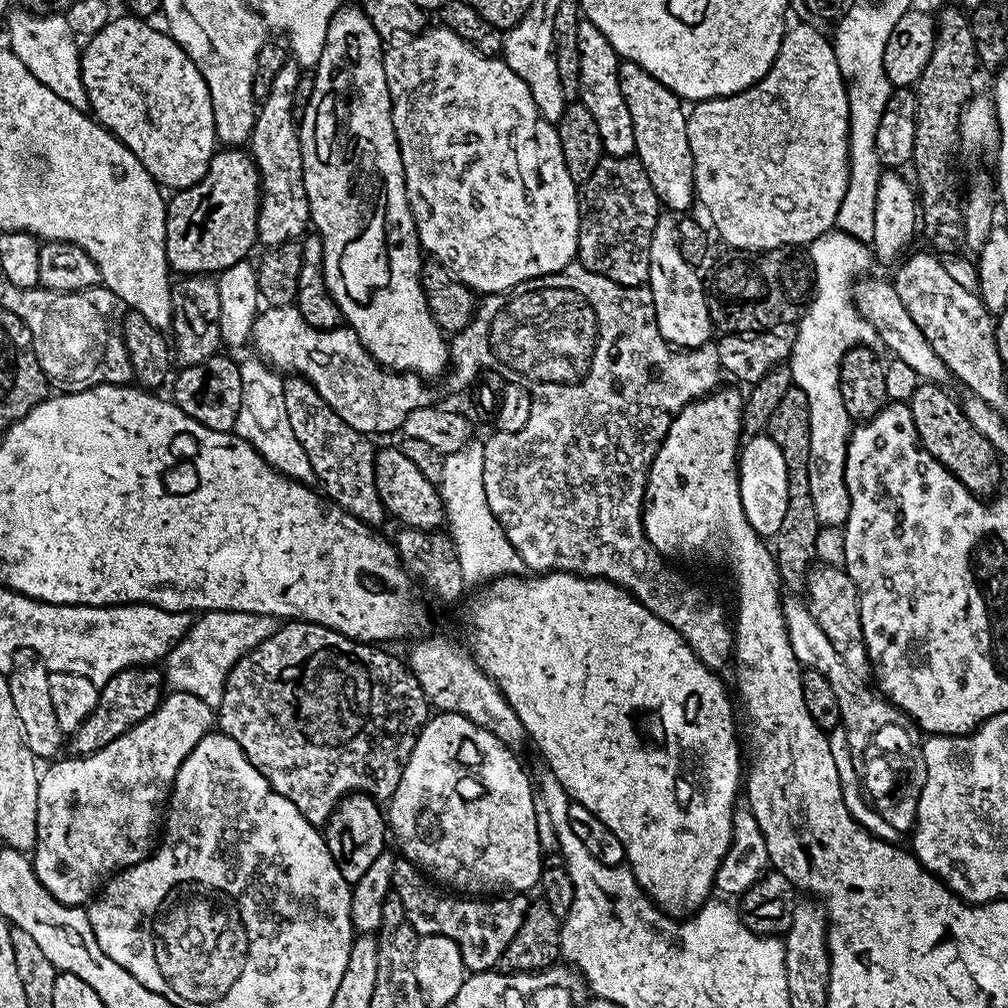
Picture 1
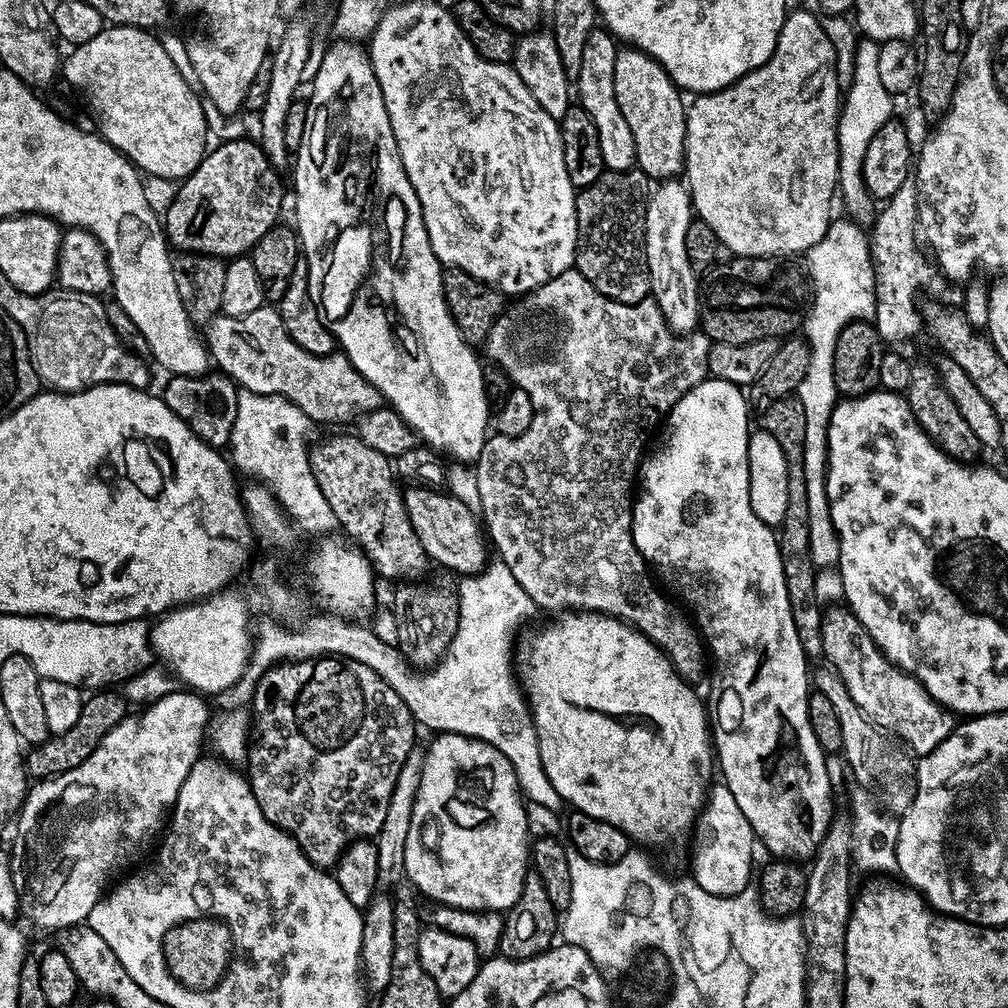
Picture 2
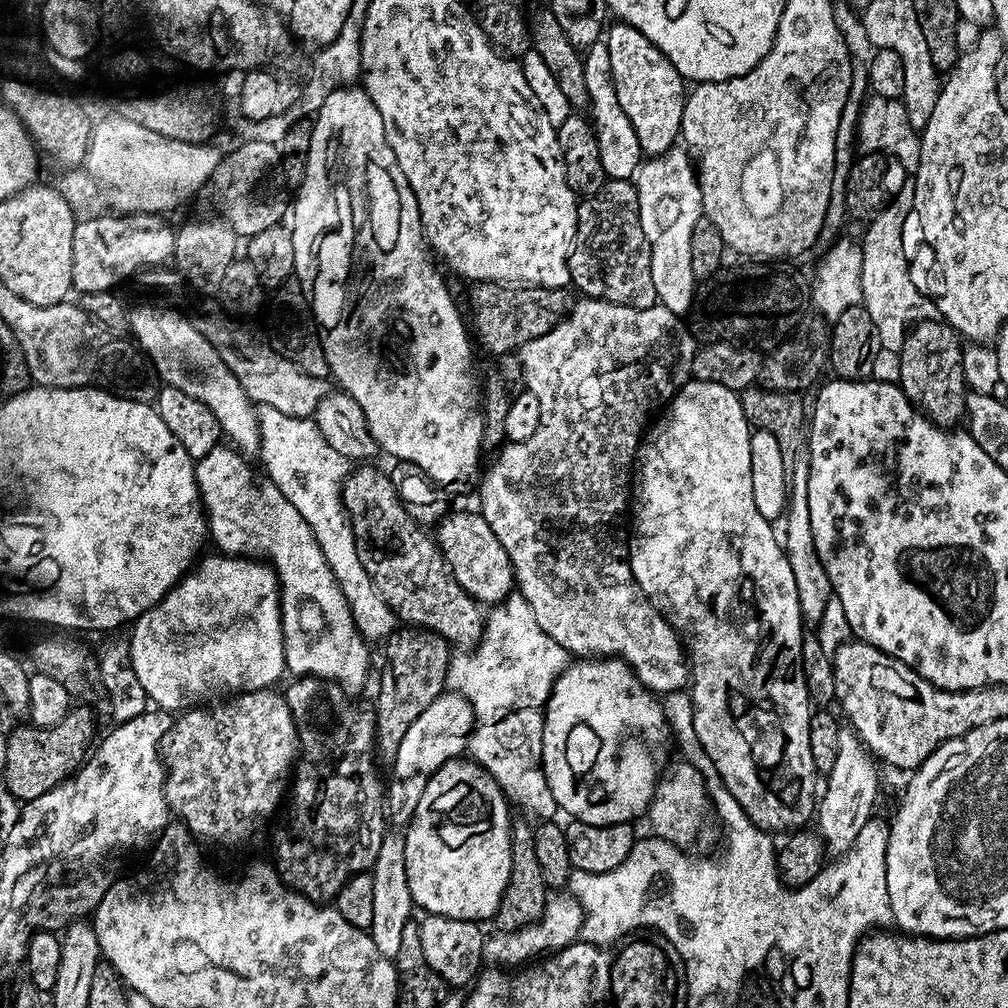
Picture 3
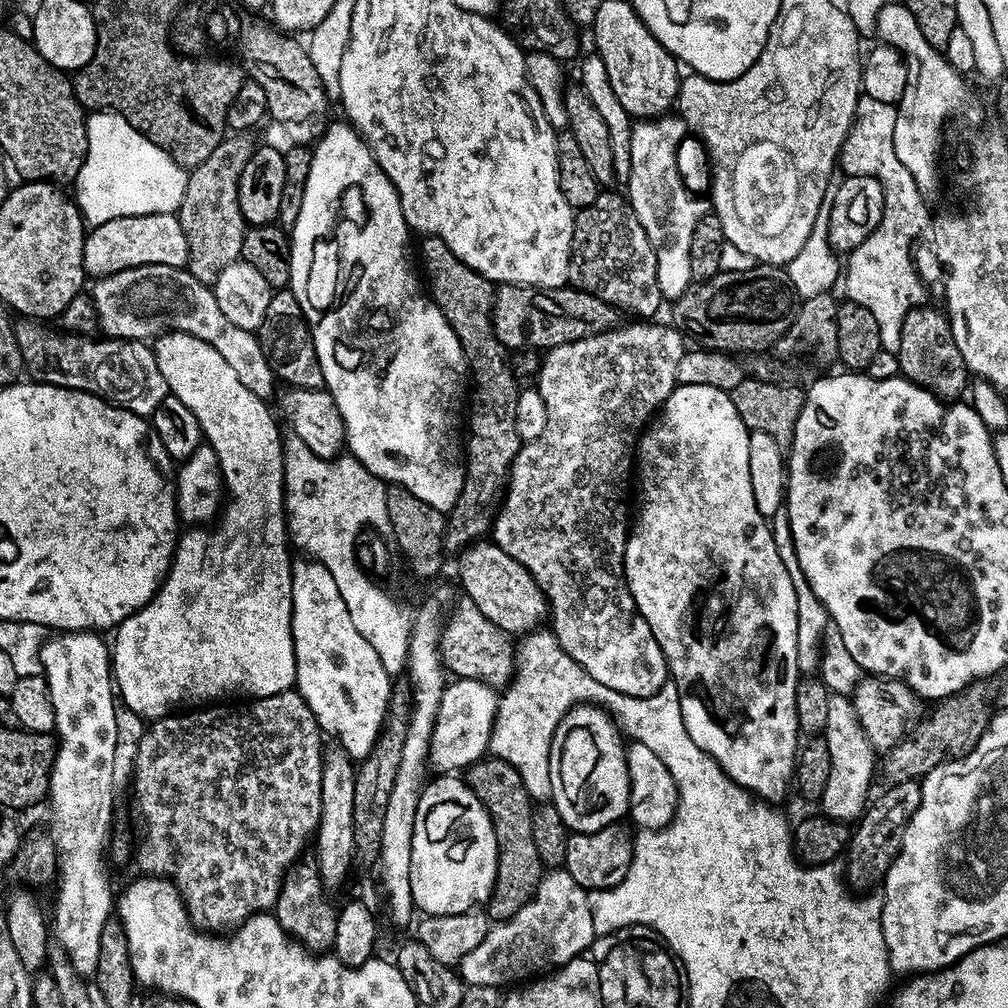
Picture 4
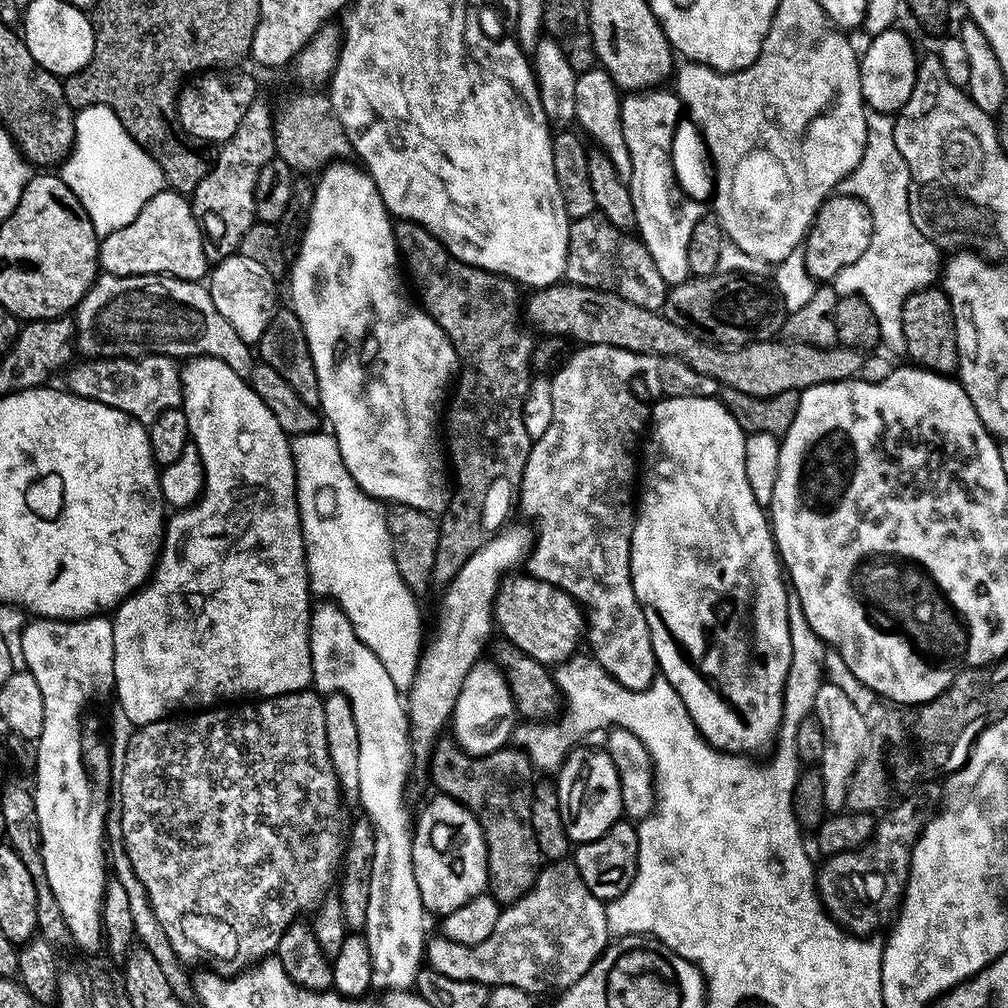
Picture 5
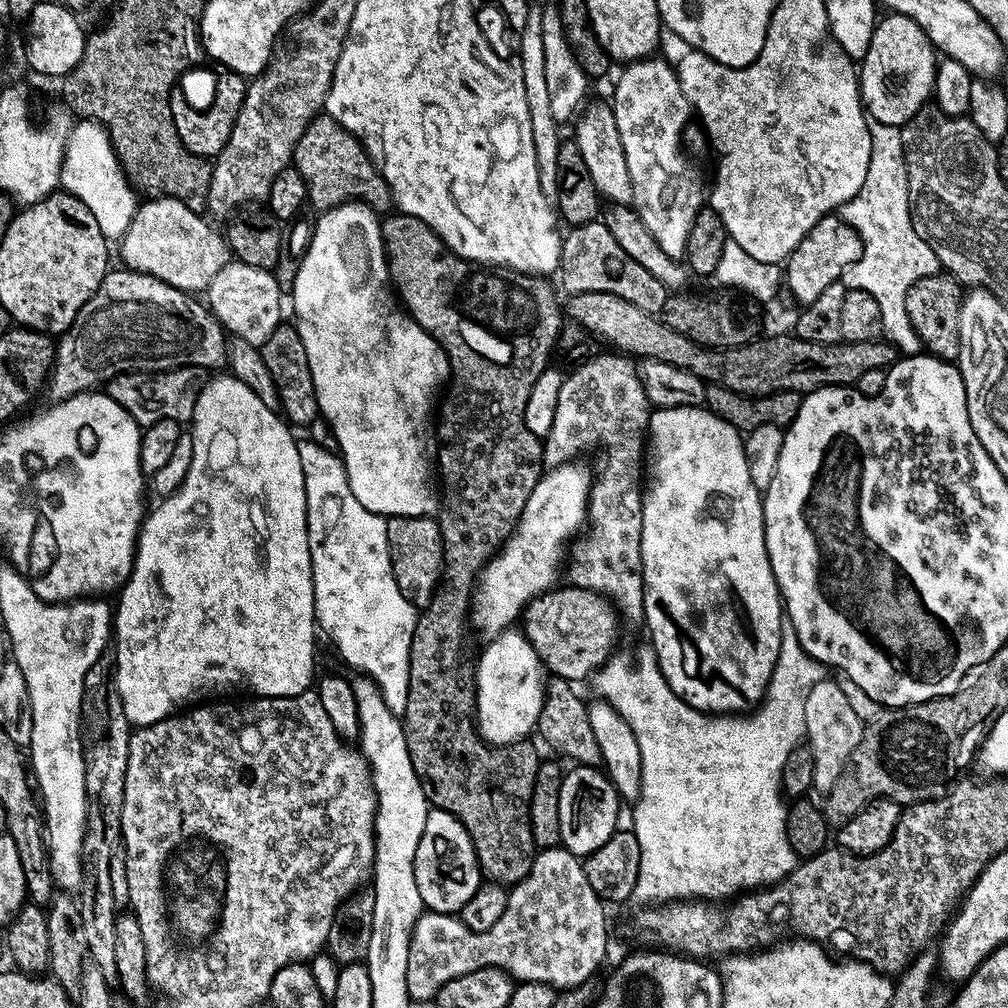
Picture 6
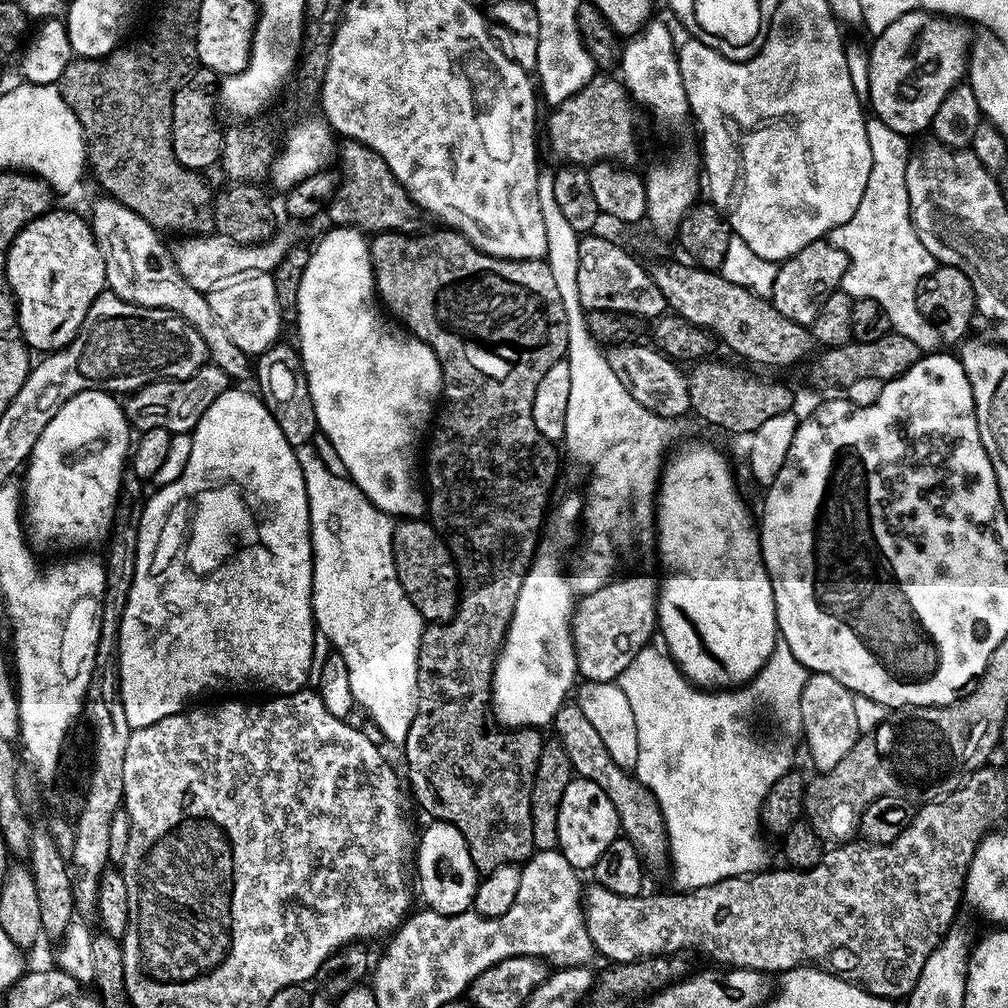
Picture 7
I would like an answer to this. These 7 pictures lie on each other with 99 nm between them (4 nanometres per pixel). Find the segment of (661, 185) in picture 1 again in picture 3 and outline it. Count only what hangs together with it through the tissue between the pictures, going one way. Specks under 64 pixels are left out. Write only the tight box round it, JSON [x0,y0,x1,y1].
[606,22,686,156]

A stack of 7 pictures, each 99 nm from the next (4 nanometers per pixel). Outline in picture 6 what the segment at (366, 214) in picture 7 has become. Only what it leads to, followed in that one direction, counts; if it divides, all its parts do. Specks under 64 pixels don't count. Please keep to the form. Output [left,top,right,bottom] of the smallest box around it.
[294,114,394,214]

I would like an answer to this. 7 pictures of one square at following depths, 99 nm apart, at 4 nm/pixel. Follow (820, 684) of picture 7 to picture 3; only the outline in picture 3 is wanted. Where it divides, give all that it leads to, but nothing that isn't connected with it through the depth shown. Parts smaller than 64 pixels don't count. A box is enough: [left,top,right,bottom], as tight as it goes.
[814,730,877,858]

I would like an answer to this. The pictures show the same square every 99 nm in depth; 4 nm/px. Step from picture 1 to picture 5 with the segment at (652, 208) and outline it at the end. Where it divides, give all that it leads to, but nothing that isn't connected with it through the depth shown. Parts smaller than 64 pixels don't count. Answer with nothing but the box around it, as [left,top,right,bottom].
[564,214,666,312]

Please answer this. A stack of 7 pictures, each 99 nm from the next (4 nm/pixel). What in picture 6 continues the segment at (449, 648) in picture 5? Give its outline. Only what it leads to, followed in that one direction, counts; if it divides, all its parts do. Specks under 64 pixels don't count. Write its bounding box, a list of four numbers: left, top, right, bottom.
[470,463,594,641]

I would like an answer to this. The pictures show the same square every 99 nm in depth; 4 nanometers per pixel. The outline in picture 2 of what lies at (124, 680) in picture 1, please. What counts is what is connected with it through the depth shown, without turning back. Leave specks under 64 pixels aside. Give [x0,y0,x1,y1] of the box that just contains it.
[26,691,130,778]

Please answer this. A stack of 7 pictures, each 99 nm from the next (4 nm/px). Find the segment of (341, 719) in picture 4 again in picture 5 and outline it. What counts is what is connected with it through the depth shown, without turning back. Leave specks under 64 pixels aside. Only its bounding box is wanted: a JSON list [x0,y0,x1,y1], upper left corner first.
[308,602,426,990]

